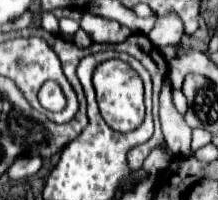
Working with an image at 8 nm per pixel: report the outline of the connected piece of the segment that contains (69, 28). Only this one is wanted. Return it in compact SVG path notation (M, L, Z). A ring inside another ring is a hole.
M61 18L59 20L59 32L63 36L75 36L77 30L79 30L79 22L75 22L73 18Z

